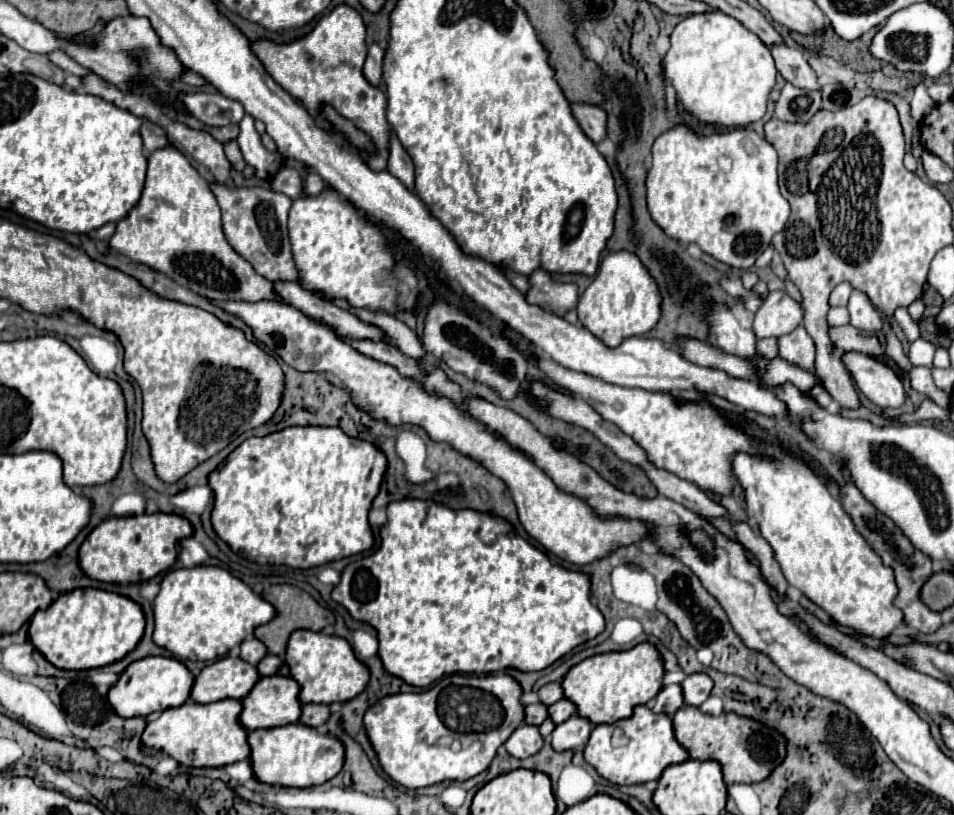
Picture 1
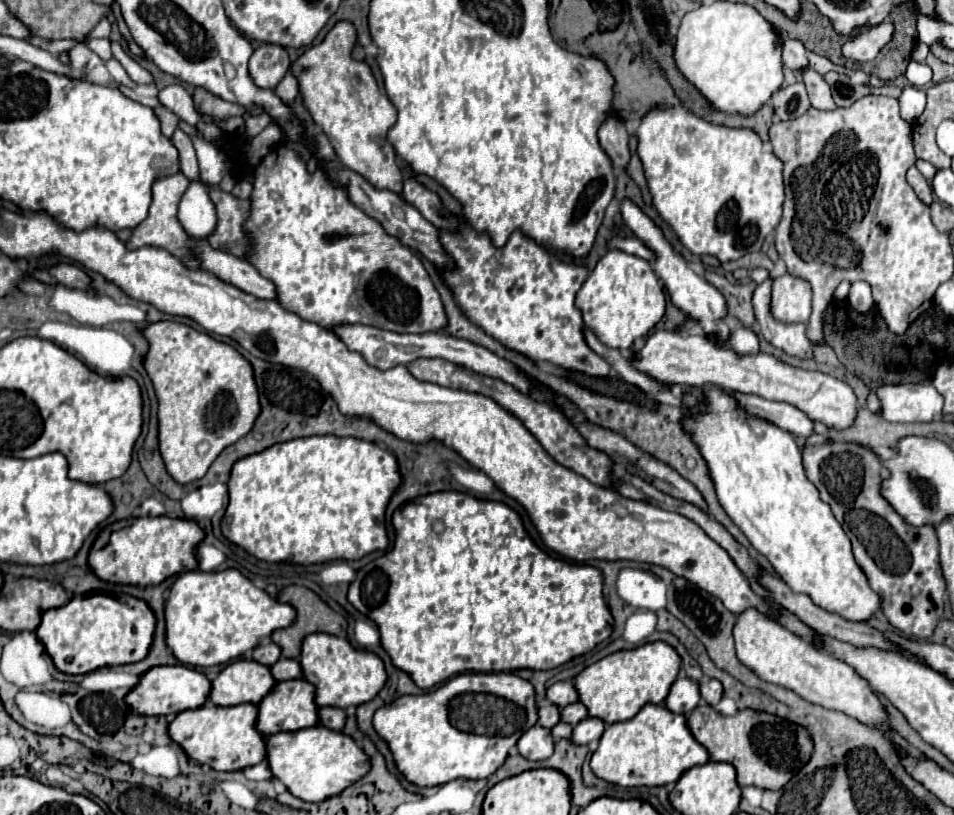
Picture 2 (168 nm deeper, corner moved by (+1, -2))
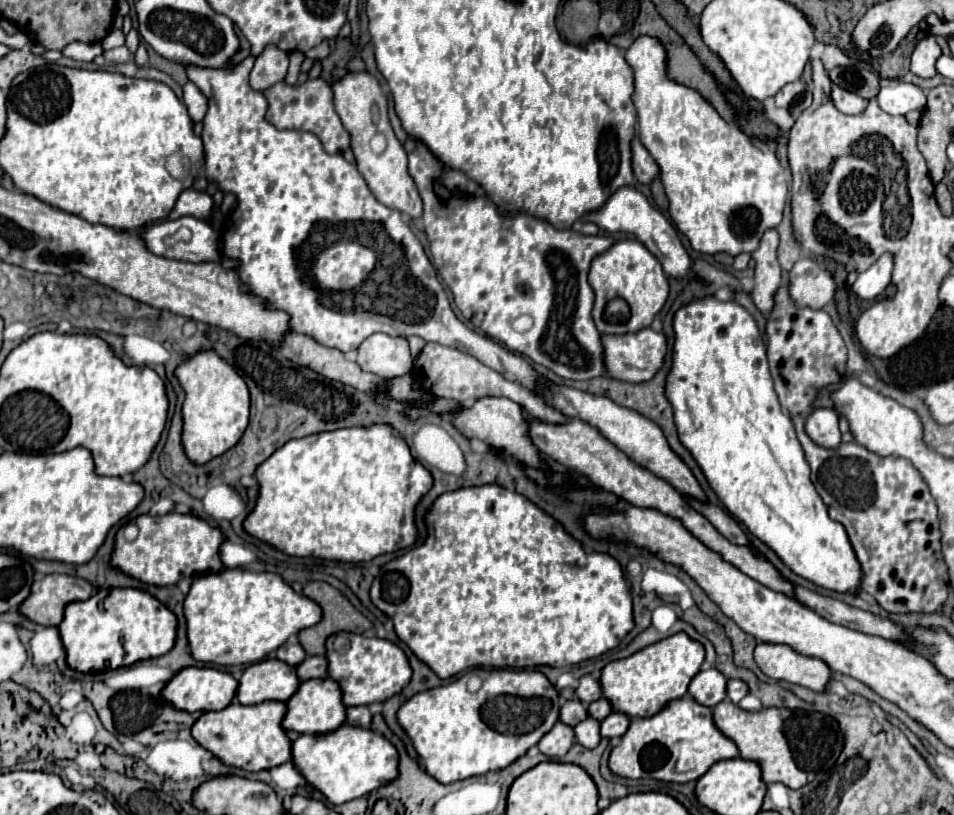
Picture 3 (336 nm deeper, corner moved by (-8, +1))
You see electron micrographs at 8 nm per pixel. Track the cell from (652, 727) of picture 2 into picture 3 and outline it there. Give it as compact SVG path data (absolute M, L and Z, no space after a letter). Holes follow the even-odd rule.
M689 695L669 701L653 717L635 717L619 745L609 755L609 769L629 779L659 779L667 783L697 781L713 763L737 757L737 747L713 723L709 707L695 703Z

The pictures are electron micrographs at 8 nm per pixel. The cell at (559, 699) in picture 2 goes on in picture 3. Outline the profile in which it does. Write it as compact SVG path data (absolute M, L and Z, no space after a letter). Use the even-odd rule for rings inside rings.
M591 675L581 677L581 679L579 679L579 685L577 685L577 689L575 689L575 697L577 697L581 703L585 703L585 705L589 705L591 701L597 701L597 699L601 697L599 681L593 679Z

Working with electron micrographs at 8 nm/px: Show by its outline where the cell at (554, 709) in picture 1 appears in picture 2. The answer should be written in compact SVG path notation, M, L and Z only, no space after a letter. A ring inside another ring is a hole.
M574 702L574 704L568 704L560 710L562 714L562 720L576 726L578 722L582 722L586 716L588 716L588 708L582 704L582 702Z

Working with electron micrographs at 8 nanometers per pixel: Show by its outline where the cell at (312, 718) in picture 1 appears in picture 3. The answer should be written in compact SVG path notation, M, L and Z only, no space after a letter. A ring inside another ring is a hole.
M347 707L347 723L353 727L371 727L371 713L367 707Z

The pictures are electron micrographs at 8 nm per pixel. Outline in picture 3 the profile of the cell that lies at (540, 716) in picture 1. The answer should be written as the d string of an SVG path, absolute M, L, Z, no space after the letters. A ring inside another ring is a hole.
M579 699L567 701L567 703L561 707L561 711L559 711L559 721L565 723L565 725L575 727L575 725L577 725L579 721L583 721L583 719L587 719L587 709L585 709L585 705L583 705Z

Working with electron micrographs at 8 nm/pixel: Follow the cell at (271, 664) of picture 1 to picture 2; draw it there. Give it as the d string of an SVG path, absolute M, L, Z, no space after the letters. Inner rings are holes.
M280 658L272 668L272 676L282 682L282 680L296 680L302 676L302 666L298 660L292 658Z

